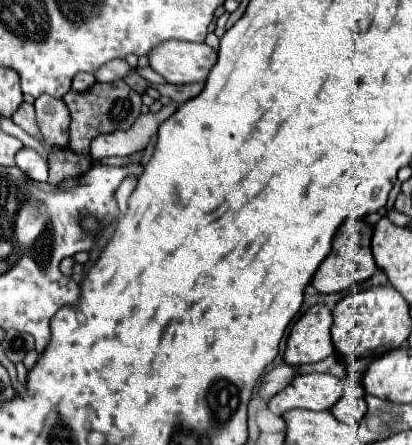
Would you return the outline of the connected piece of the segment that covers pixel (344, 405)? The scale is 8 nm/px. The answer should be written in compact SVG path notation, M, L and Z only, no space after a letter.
M344 395L330 411L332 411L332 415L334 415L338 421L358 423L358 421L364 417L364 413L366 413L366 401L364 401L364 399L350 397L350 395Z

